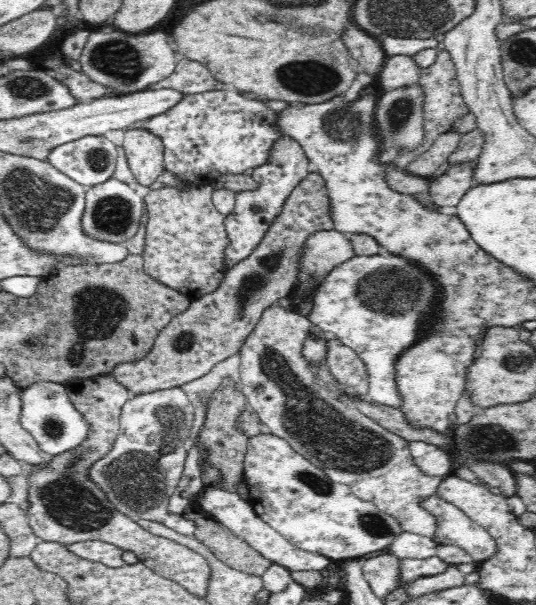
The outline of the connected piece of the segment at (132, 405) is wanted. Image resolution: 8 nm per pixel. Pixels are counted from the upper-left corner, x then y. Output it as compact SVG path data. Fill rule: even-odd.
M182 388L160 389L132 395L131 399L123 404L119 431L110 452L91 466L91 473L89 473L91 482L103 490L103 494L107 496L107 500L115 506L117 511L133 521L137 522L137 519L156 521L163 523L165 527L173 529L180 535L194 535L197 528L192 519L185 519L181 514L169 514L170 497L177 490L188 455L188 441L191 433L189 433L187 423L193 421L195 421L195 407Z

